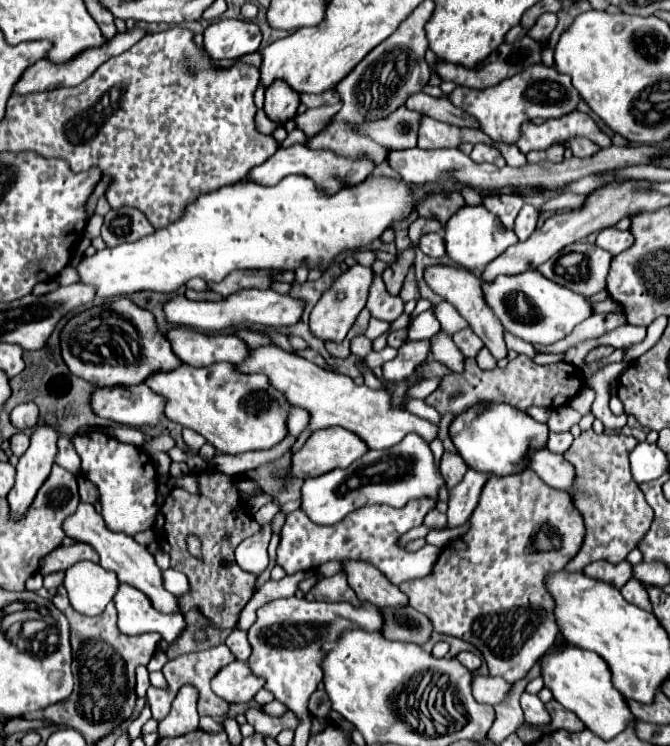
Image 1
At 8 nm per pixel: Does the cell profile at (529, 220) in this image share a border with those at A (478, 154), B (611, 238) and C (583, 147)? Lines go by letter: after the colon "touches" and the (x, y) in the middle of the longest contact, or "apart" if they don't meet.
A: apart
B: apart
C: apart

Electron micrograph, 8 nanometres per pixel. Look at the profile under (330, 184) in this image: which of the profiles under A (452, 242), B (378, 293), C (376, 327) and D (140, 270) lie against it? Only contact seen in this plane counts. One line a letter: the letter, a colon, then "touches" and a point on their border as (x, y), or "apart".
A: apart
B: apart
C: apart
D: touches (311, 180)

